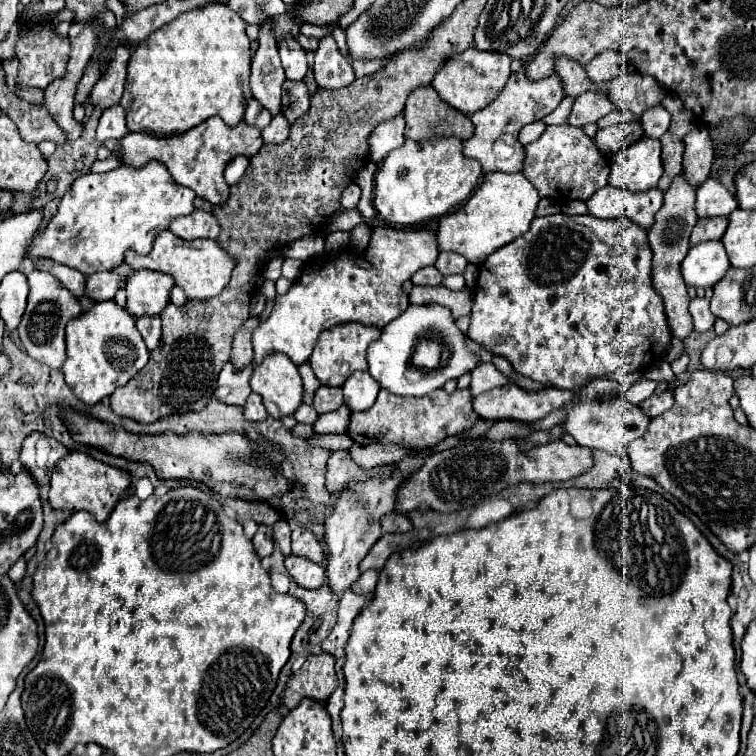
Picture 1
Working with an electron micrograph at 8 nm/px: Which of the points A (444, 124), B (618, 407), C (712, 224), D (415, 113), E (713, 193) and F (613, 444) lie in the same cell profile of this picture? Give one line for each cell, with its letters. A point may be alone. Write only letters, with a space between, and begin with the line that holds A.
A D
B F
C
E

